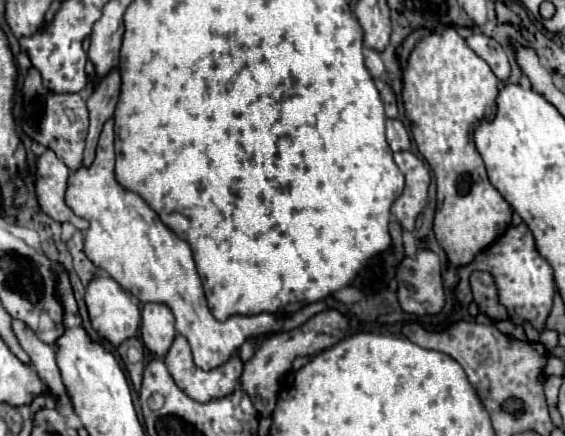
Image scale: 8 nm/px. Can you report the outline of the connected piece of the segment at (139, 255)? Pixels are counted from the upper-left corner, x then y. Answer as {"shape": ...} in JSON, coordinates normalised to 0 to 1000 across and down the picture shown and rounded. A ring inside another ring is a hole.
{"shape":[[[193,273],[175,314],[165,378],[158,388],[143,383],[122,401],[115,461],[133,493],[158,507],[158,525],[150,534],[150,585],[250,695],[274,690],[296,700],[313,732],[313,764],[335,782],[345,837],[359,851],[373,851],[402,833],[437,778],[458,778],[497,759],[501,732],[483,727],[483,718],[458,718],[444,727],[412,722],[398,741],[373,722],[356,640],[345,622],[338,567],[292,521],[278,489],[242,443],[232,443],[207,420],[200,319],[200,273]]]}

